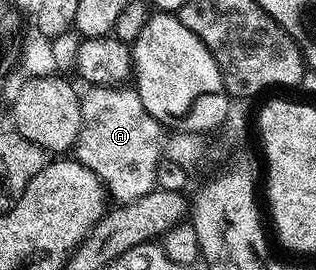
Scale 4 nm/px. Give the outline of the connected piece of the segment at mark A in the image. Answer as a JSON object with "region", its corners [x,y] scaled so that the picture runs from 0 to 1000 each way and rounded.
{"region":[[[408,315],[348,322],[285,319],[282,341],[256,352],[256,463],[237,548],[237,581],[275,626],[320,659],[348,726],[370,733],[373,756],[408,752],[453,730],[491,693],[491,611],[516,585],[516,474],[506,456],[453,404],[453,374],[430,333]]]}

